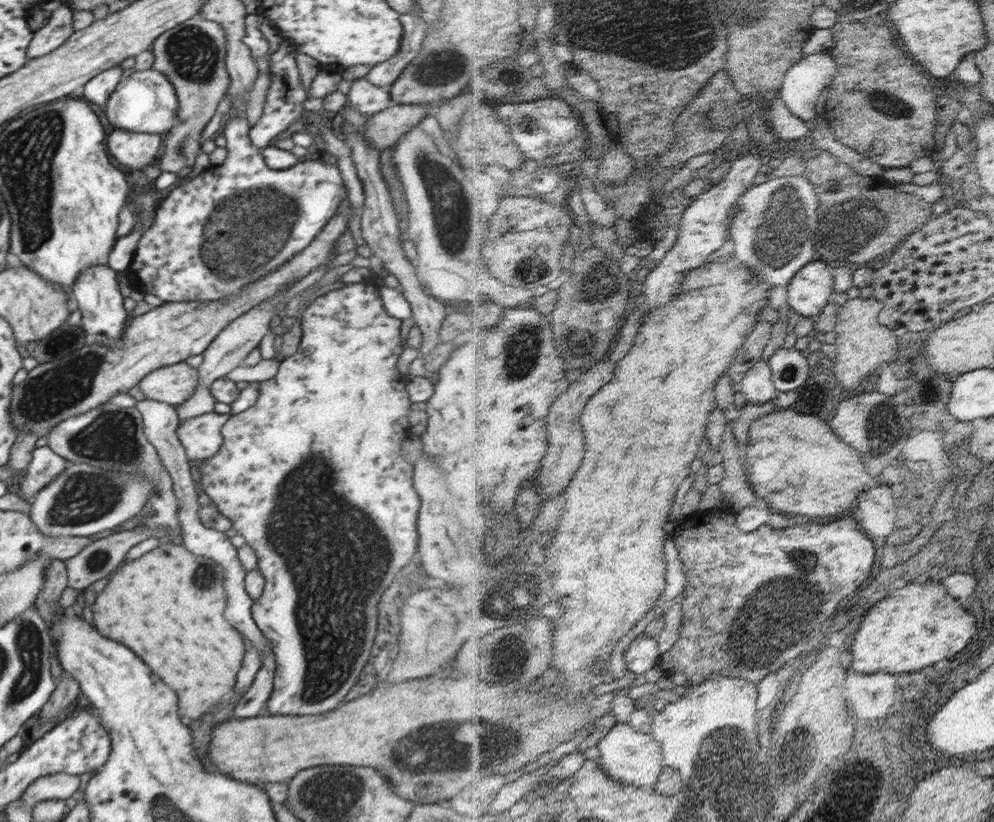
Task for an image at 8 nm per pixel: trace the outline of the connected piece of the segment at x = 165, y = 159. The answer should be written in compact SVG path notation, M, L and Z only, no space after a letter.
M199 12L174 28L163 32L151 46L153 54L152 69L157 69L173 84L177 101L177 123L164 142L164 154L160 158L159 168L164 172L179 174L182 168L193 166L200 153L202 131L216 108L223 100L231 83L225 58L227 40L224 29L212 20L206 20Z

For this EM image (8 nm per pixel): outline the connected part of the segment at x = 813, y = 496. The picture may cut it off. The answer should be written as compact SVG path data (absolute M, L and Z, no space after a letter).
M778 409L776 412L760 417L751 428L747 449L747 475L750 484L757 492L759 501L770 505L774 510L805 516L808 520L814 516L836 516L859 508L861 496L865 490L884 485L882 477L872 477L870 466L861 456L861 452L838 436L833 425L820 416L806 416L796 410Z

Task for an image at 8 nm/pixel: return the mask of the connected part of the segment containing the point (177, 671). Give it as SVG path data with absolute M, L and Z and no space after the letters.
M162 542L157 548L150 550L148 553L142 555L138 560L134 562L128 562L124 564L112 578L110 582L106 584L104 592L98 594L96 601L91 606L94 618L94 624L96 628L106 636L106 638L114 638L118 642L122 642L124 646L128 646L130 650L134 650L150 668L154 674L158 674L180 698L180 716L188 716L188 718L198 718L202 714L206 714L208 708L212 708L216 702L220 702L234 686L236 682L236 674L238 674L238 666L242 668L242 656L244 656L244 642L240 638L240 634L232 628L230 622L224 620L224 608L226 608L226 592L224 592L224 586L222 586L222 578L224 569L212 558L204 558L198 556L193 552L190 552L183 544L175 545L173 542Z

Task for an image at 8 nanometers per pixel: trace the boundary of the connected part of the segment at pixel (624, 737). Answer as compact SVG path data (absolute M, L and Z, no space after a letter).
M619 722L598 748L601 752L600 761L609 775L636 788L653 787L660 780L662 770L665 769L662 743L650 733L637 732L629 723Z

